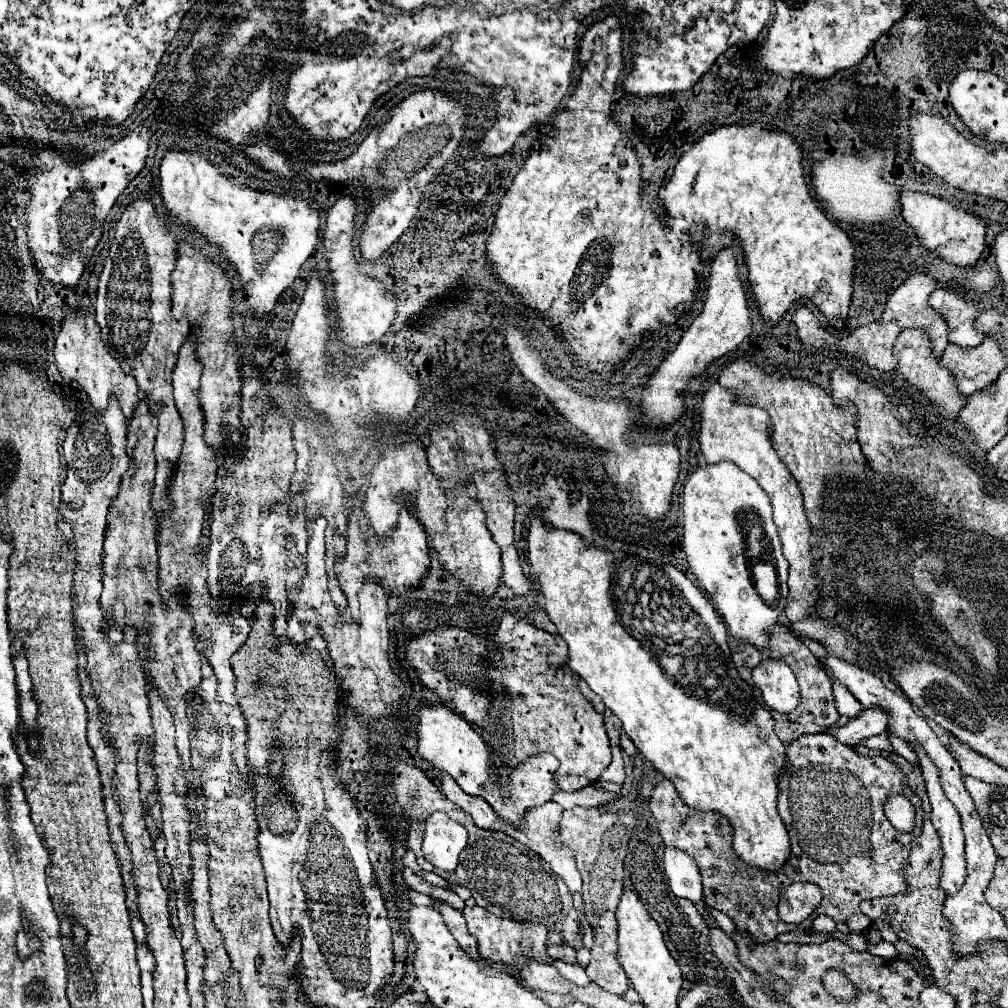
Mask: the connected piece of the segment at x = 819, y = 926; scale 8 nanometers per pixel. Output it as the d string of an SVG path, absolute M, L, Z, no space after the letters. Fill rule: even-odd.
M818 916L814 922L812 922L812 930L818 932L818 934L832 934L836 930L836 922L828 916Z

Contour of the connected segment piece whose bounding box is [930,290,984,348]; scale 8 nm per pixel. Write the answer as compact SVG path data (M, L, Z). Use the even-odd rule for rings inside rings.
M934 290L930 294L930 308L934 308L948 324L948 342L960 348L974 348L982 344L984 334L974 330L976 310L972 304L952 294L950 290Z

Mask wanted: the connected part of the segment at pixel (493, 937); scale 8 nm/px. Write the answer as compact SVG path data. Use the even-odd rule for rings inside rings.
M474 906L474 908L464 908L462 910L466 922L468 922L468 930L470 934L476 936L478 940L478 948L480 948L480 956L482 958L488 958L488 960L494 960L494 962L504 962L504 964L512 964L512 966L524 966L528 964L528 958L536 958L538 962L544 962L548 964L550 958L546 954L546 928L542 924L528 924L528 922L514 922L514 920L504 920L504 918L498 918L494 914L490 914L488 910L480 908L480 906ZM522 938L528 938L534 942L534 948L530 952L524 952L520 948L520 940Z

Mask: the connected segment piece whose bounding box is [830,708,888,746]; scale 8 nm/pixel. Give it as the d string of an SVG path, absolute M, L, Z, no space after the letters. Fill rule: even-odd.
M868 708L858 718L848 720L844 726L830 730L830 734L846 746L854 746L856 742L870 738L874 734L882 734L888 730L888 716L880 708Z

